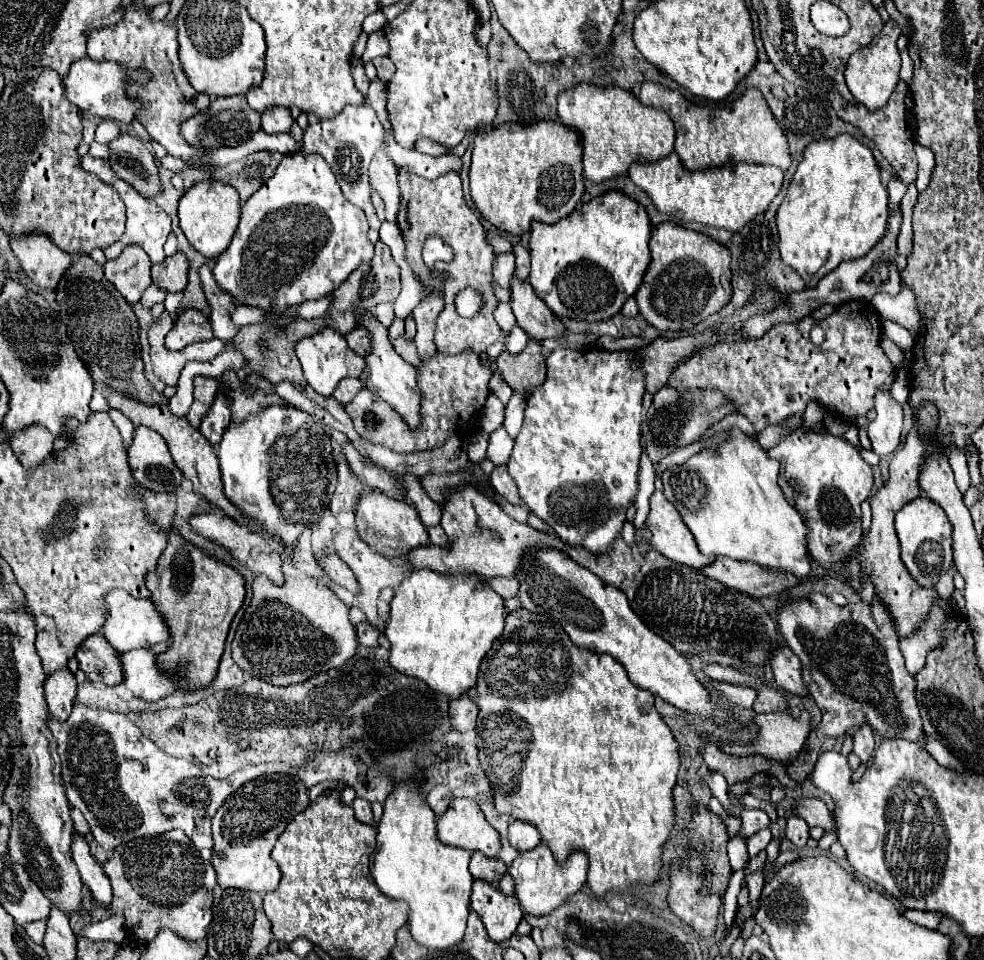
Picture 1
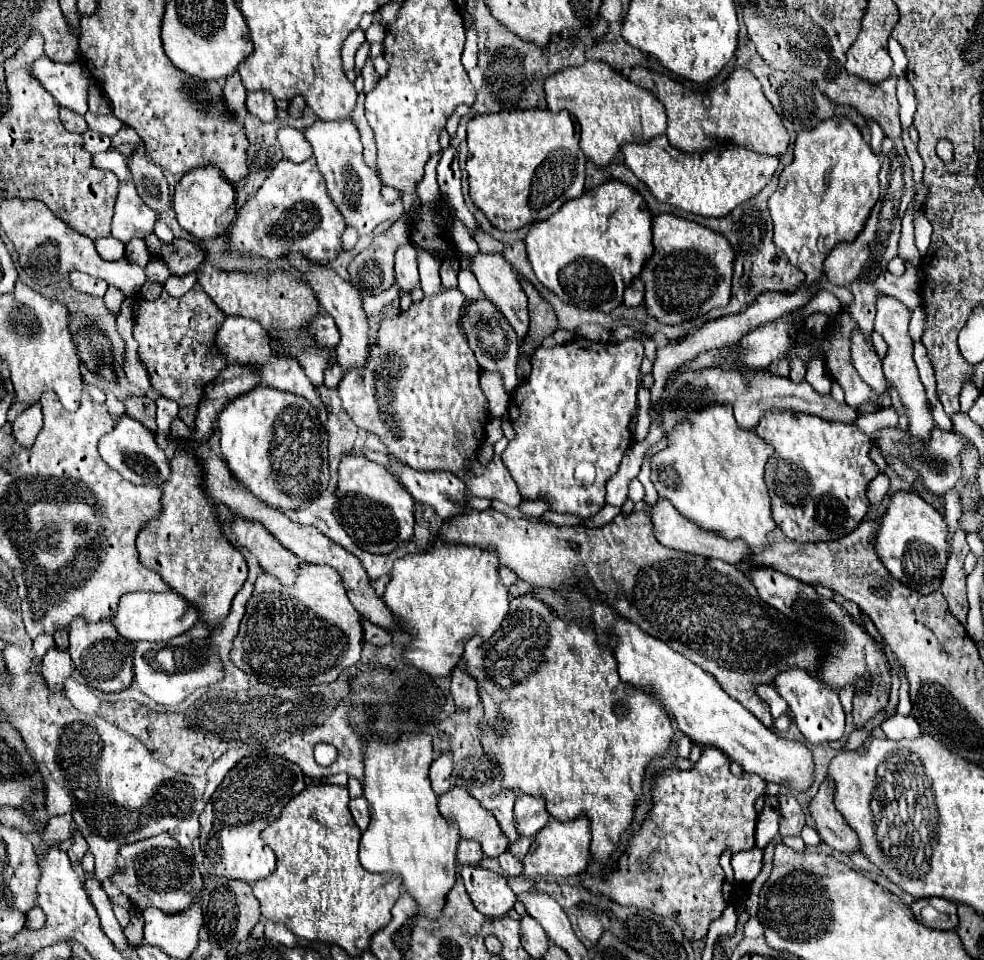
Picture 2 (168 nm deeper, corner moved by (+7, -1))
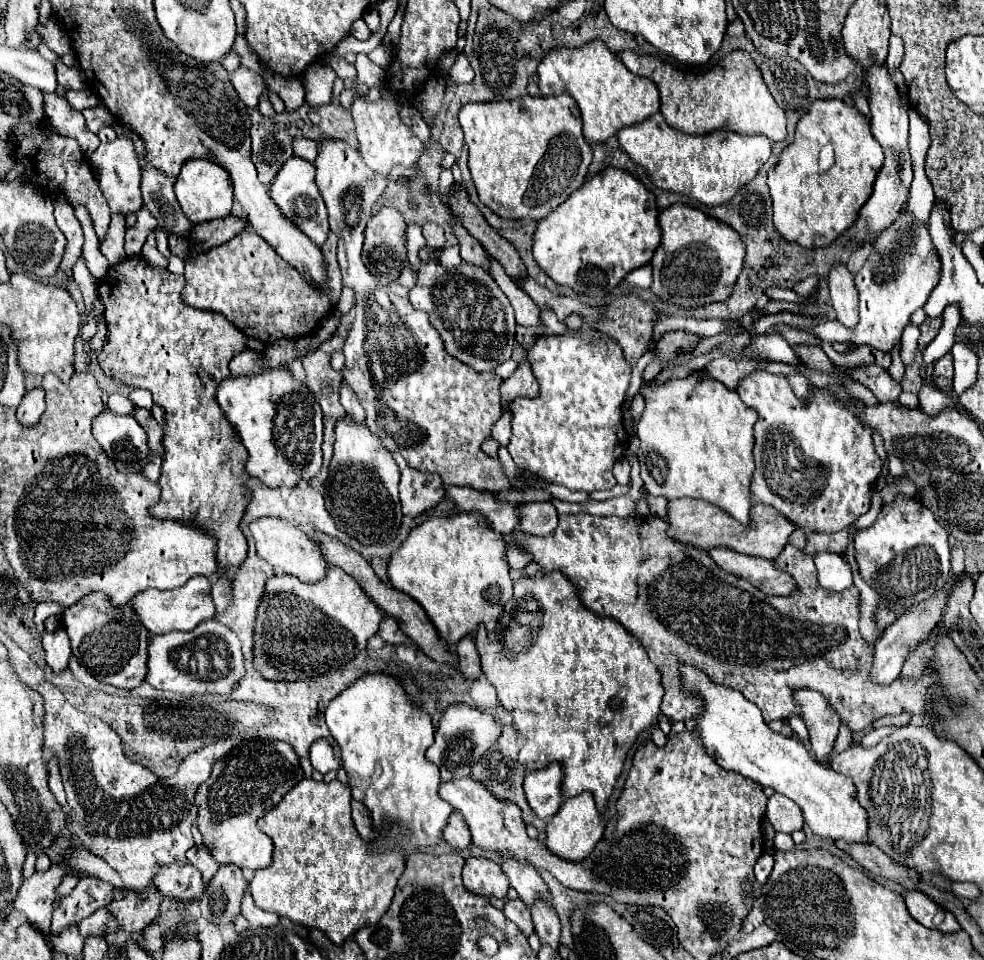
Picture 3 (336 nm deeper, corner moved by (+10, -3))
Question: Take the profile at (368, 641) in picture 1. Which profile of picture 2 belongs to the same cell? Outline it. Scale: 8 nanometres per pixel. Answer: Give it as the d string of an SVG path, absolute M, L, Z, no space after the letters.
M365 618L361 620L361 624L363 624L363 640L365 642L377 644L377 646L385 646L385 644L391 642L391 632L389 630L385 630L381 626L375 626L375 624L371 624Z

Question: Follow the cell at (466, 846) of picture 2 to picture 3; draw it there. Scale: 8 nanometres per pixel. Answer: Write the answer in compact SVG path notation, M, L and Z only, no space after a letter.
M454 810L450 814L450 820L446 824L446 832L444 834L444 840L454 848L454 850L464 850L470 842L472 842L472 836L470 836L470 830L468 830L468 824L462 820L460 812Z

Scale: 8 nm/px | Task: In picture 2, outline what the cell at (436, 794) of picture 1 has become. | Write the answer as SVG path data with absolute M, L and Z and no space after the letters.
M449 754L439 756L439 758L433 760L431 770L429 770L429 778L431 778L431 786L433 786L433 792L435 792L437 798L449 790L451 770L453 770L453 762L451 762Z

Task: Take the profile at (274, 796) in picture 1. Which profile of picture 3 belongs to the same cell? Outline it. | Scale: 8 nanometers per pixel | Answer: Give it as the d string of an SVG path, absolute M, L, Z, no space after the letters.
M246 740L216 760L212 774L198 786L198 828L204 844L212 846L218 864L236 864L242 870L266 868L272 862L272 840L256 826L258 818L276 806L282 796L304 778L298 754L280 740Z

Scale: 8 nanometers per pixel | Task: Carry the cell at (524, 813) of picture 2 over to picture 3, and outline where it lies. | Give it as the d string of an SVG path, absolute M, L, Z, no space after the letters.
M558 762L534 770L524 778L526 800L540 818L554 816L564 800L562 796L562 766Z

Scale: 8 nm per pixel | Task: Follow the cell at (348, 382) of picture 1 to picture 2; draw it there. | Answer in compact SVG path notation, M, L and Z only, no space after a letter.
M333 364L333 366L325 372L325 386L327 386L327 388L337 388L341 376L343 376L341 366L339 366L339 364Z

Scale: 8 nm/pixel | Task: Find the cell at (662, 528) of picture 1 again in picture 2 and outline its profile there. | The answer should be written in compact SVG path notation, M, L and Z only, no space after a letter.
M663 498L657 500L657 504L653 506L651 510L651 522L653 522L653 528L655 528L655 538L657 542L661 542L665 548L671 548L671 550L681 550L681 552L687 552L687 554L699 554L703 558L717 558L717 560L723 560L723 562L729 562L729 564L737 564L741 562L751 550L745 546L745 542L729 542L717 534L709 534L709 532L703 532L701 528L697 528L693 522L689 522L687 518L683 518L675 506L671 502L665 502Z

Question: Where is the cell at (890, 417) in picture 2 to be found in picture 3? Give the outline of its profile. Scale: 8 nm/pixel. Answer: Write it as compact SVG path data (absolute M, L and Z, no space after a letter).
M924 384L924 388L920 390L920 408L926 412L926 414L936 414L940 412L944 406L948 404L956 404L954 400L950 400L946 394L942 394L940 390Z

